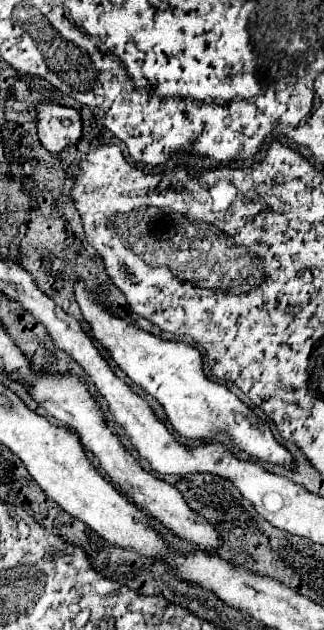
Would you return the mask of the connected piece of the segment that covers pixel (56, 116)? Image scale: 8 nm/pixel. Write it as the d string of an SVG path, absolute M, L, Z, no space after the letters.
M45 102L37 106L37 134L43 148L51 154L61 154L63 150L75 146L81 138L81 118L79 112L67 106Z

